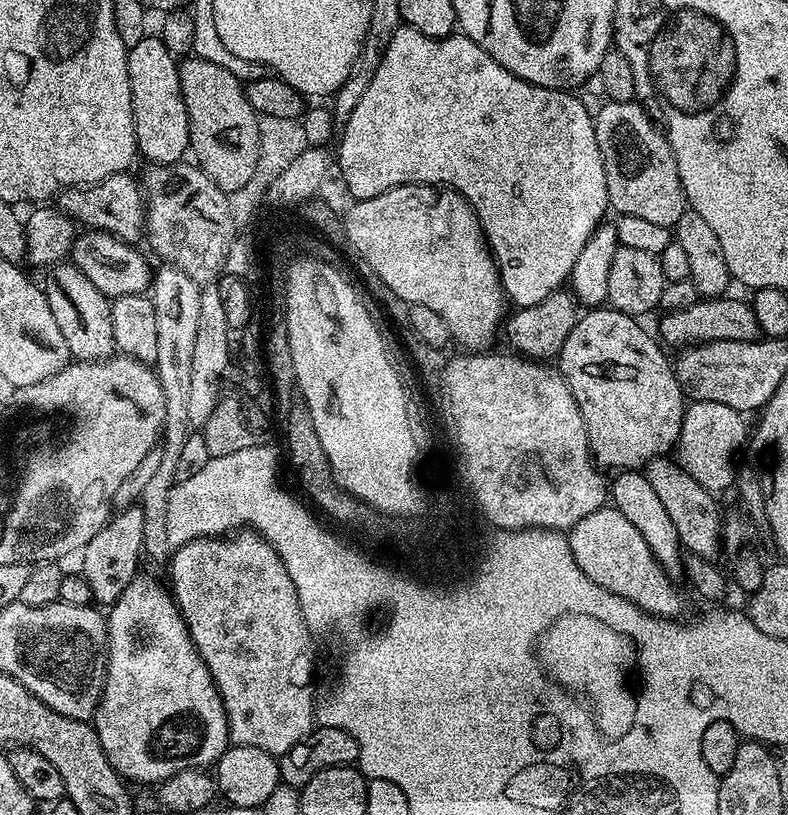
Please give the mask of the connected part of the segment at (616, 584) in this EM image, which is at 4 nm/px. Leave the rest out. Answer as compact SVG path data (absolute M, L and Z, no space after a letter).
M603 506L594 510L570 529L567 538L574 562L578 562L590 582L602 586L602 590L610 590L610 594L618 594L618 598L634 602L652 616L676 618L681 615L684 596L676 589L677 581L666 574L642 534L638 534L637 528L618 509Z

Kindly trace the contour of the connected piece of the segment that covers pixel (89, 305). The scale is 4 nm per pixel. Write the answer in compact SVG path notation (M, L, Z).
M71 262L53 264L47 269L48 281L42 287L50 302L50 314L54 314L54 322L58 322L58 330L62 330L62 338L66 338L69 357L76 360L106 360L117 351L114 342L114 322L112 321L112 300L90 282L77 266Z

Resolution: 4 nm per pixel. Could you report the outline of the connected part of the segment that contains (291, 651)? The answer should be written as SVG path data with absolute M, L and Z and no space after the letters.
M236 530L231 534L223 536L203 536L200 540L191 540L182 547L175 549L170 556L170 565L172 564L172 584L170 591L173 600L175 600L182 618L188 627L190 638L194 642L196 652L206 662L210 674L216 683L218 694L224 703L224 713L228 719L228 738L232 744L241 744L242 746L258 746L258 750L266 750L271 756L279 757L290 750L302 738L306 738L312 733L314 727L314 699L312 700L312 667L316 664L316 648L312 645L314 634L304 624L302 610L298 602L298 590L294 582L290 582L290 574L286 574L286 566L282 558L266 542L263 536L255 530Z

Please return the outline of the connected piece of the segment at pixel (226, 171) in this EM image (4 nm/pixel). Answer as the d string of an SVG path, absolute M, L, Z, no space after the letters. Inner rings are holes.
M197 58L181 59L179 66L182 98L186 102L188 111L188 125L190 126L188 143L191 155L196 155L195 163L222 191L238 191L240 187L246 186L251 177L255 176L258 166L260 116L250 106L245 85L222 66Z

